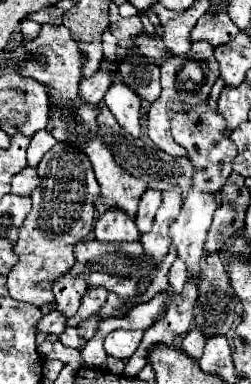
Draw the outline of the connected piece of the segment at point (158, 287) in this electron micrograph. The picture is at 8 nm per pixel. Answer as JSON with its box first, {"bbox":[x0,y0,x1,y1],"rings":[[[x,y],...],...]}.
{"bbox":[136,246,176,304],"rings":[[[170,246],[166,258],[158,264],[158,268],[156,268],[156,272],[154,272],[154,276],[152,276],[148,288],[142,292],[142,296],[138,296],[136,304],[140,304],[140,302],[148,302],[148,300],[154,298],[156,292],[160,294],[162,290],[168,290],[168,288],[170,288],[170,284],[168,284],[168,272],[170,272],[170,266],[172,266],[174,260],[176,260],[176,250],[174,250],[174,246]]]}

